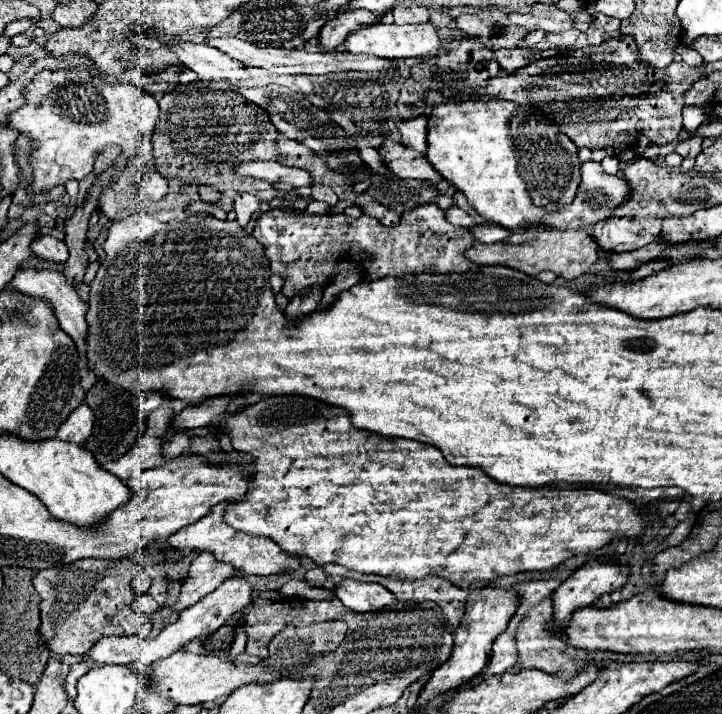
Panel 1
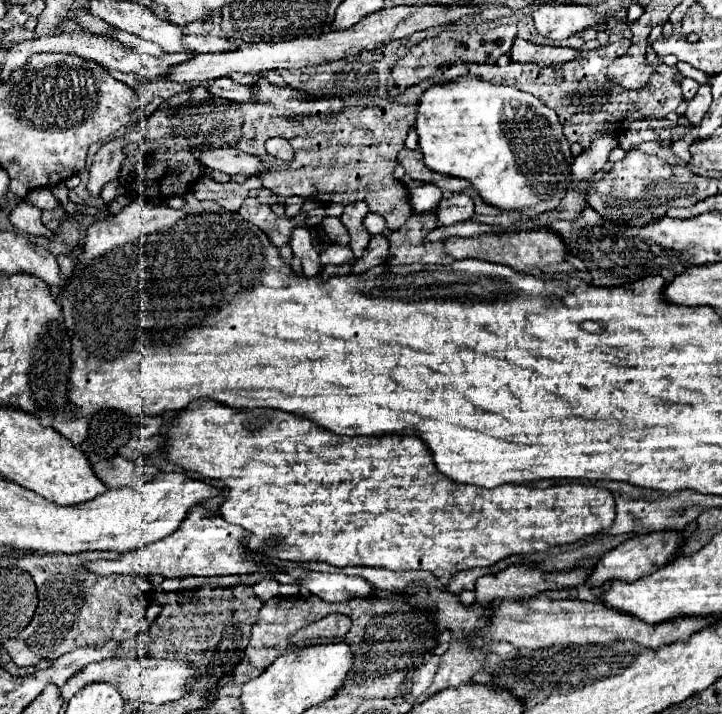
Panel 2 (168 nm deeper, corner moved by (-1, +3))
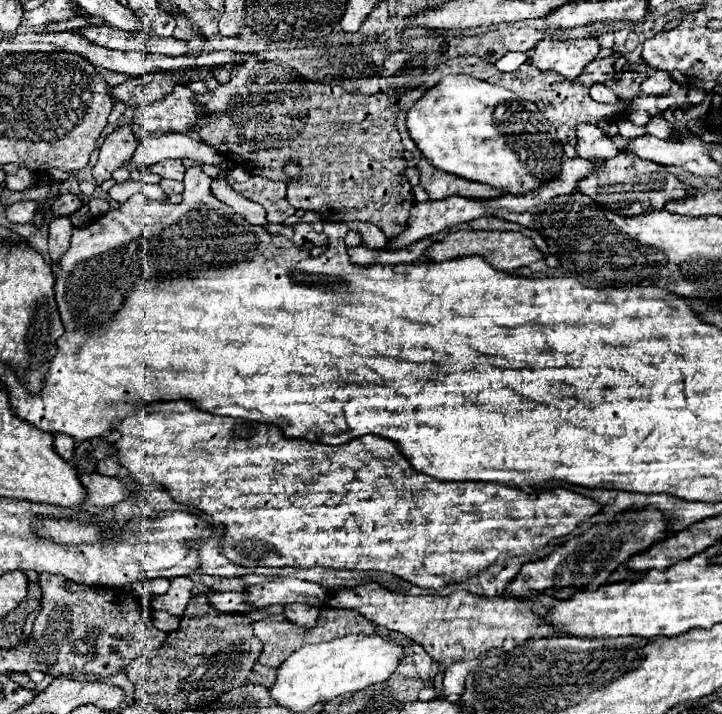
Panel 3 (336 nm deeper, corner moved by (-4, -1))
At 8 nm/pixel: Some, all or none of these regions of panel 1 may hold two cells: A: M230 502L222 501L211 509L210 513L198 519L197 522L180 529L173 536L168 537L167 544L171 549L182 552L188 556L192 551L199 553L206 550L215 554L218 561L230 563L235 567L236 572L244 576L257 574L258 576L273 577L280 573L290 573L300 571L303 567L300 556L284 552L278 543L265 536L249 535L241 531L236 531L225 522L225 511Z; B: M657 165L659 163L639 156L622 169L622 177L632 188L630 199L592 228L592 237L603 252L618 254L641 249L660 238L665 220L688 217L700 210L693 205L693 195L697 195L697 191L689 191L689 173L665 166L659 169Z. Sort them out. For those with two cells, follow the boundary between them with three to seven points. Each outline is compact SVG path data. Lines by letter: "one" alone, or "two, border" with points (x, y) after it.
A: one
B: one

